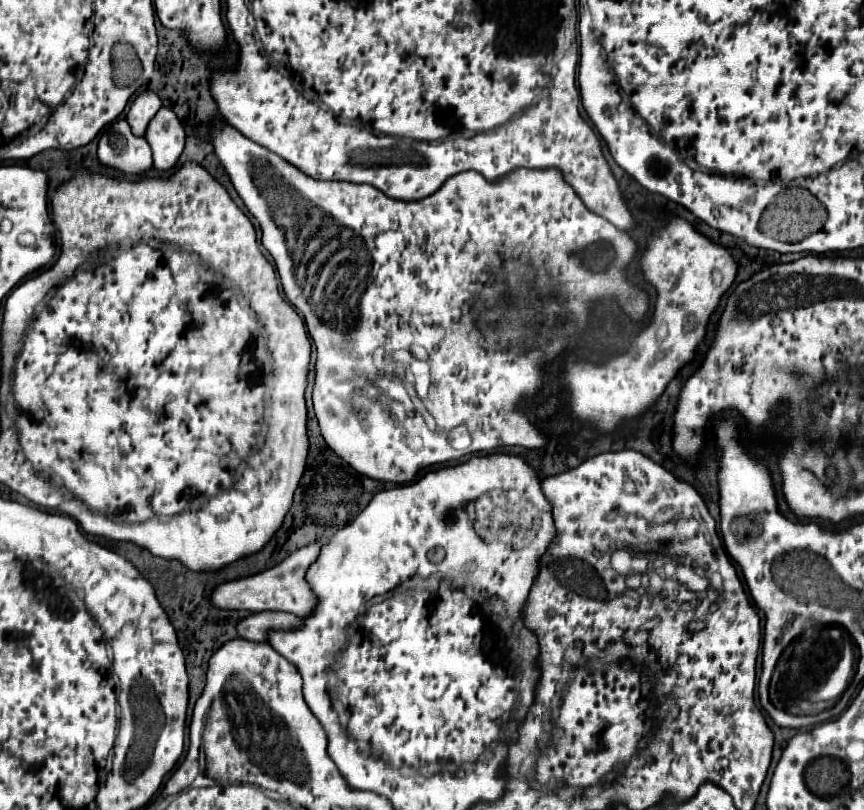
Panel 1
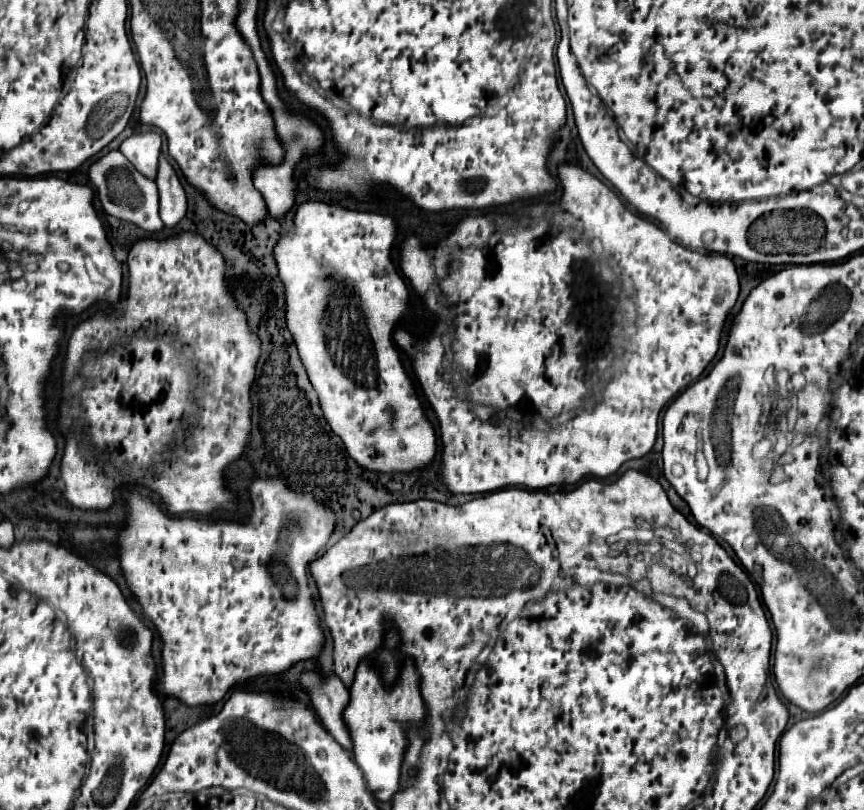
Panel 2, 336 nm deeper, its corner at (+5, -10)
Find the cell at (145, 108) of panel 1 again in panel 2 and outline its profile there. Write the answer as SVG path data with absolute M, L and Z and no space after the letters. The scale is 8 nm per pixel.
M155 131L133 133L121 143L121 153L135 165L139 173L155 179L157 175L157 159L161 153L161 137Z

